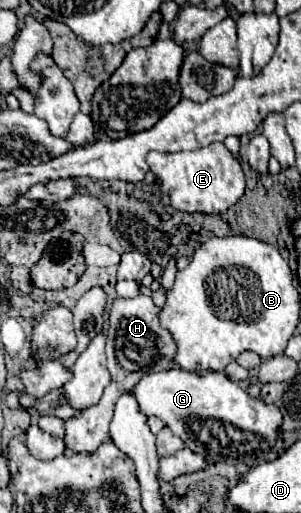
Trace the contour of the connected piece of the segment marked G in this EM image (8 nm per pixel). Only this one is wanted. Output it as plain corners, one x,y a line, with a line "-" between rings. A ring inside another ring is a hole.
170,368
166,372
144,374
132,388
132,394
136,396
142,414
160,418
192,452
214,462
244,462
252,466
252,460
256,462
262,452
274,448
282,424
282,414
274,404
250,398
248,392
224,372
192,374
180,368

